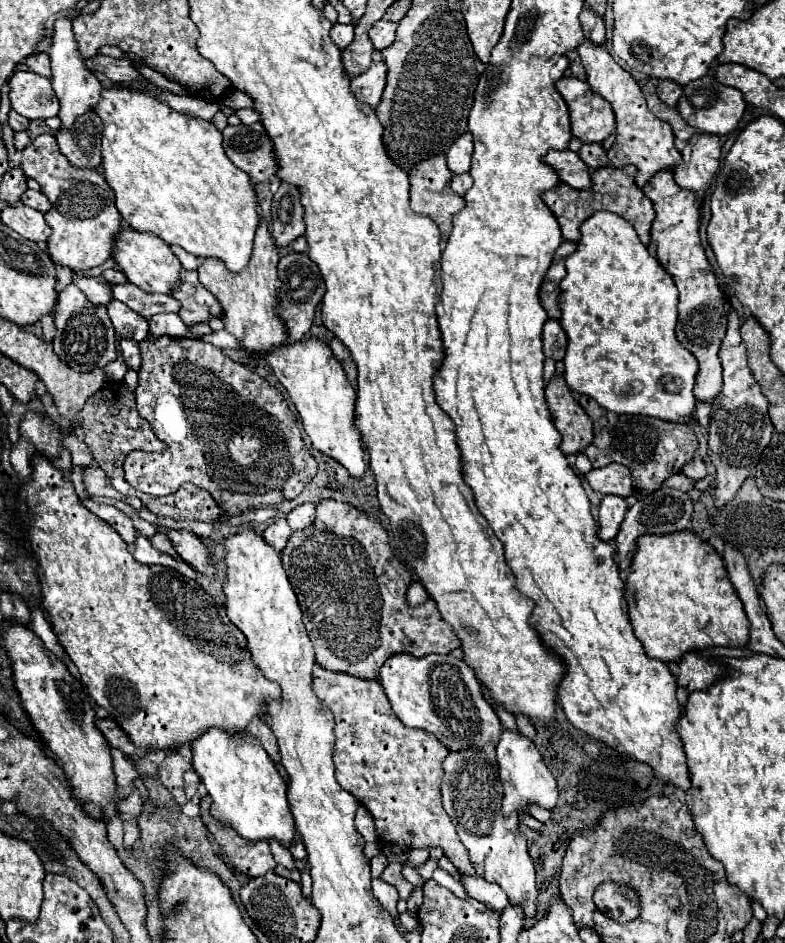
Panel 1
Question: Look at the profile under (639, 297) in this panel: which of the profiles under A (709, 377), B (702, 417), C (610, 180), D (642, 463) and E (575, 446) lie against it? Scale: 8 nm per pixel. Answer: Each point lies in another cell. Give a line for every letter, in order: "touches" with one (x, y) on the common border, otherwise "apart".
A: touches (676, 318)
B: touches (695, 408)
C: touches (620, 217)
D: touches (627, 413)
E: touches (566, 383)

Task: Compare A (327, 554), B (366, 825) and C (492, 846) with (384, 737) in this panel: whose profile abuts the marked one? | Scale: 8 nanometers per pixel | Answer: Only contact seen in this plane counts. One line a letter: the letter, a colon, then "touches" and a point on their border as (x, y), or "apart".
A: touches (346, 673)
B: touches (372, 819)
C: touches (450, 817)

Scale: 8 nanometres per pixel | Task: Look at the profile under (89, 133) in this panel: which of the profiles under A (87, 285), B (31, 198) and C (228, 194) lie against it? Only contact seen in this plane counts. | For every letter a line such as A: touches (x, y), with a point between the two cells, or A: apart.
A: apart
B: apart
C: touches (100, 136)

